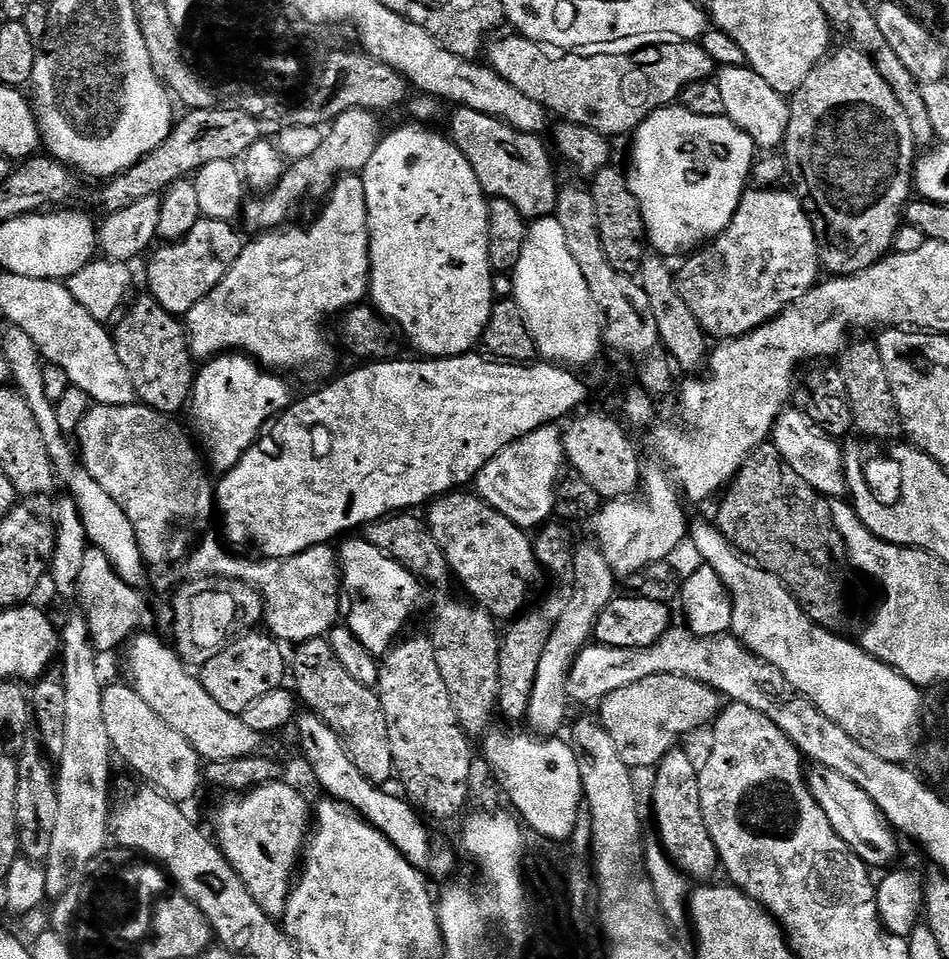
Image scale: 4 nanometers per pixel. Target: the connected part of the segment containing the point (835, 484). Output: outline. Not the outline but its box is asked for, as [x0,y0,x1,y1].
[770,410,847,498]

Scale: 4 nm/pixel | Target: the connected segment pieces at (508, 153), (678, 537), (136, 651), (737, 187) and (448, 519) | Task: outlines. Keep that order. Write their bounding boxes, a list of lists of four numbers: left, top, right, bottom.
[[450,108,558,222],[594,472,690,578],[128,634,263,762],[627,108,758,258],[426,490,542,622]]

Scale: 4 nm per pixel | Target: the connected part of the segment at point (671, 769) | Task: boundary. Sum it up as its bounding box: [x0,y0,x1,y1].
[652,750,716,870]

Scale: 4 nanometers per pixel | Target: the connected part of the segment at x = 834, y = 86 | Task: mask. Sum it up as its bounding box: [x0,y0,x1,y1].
[782,47,918,276]

